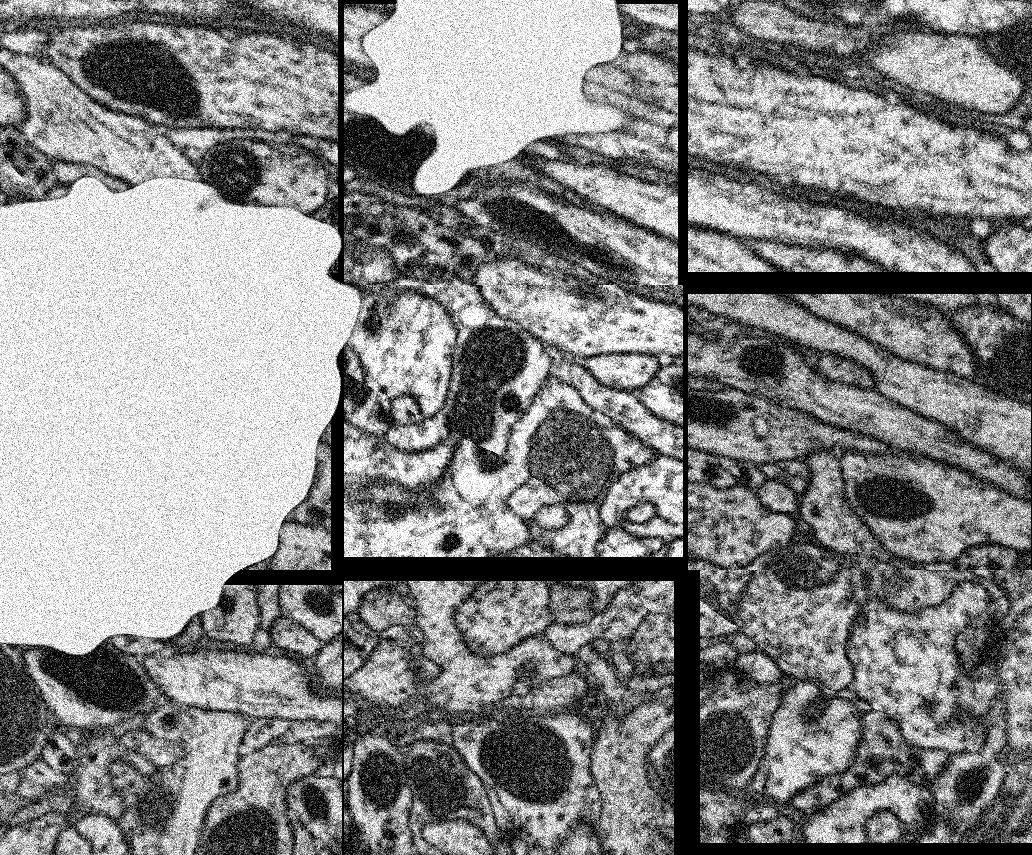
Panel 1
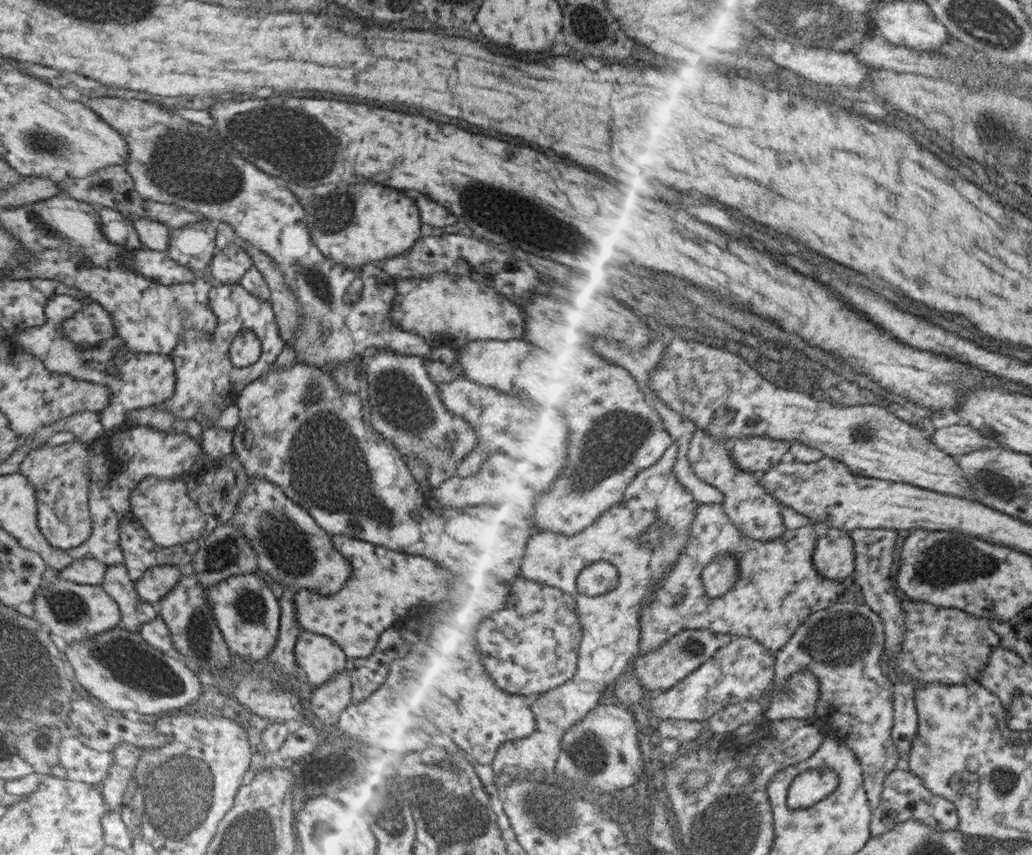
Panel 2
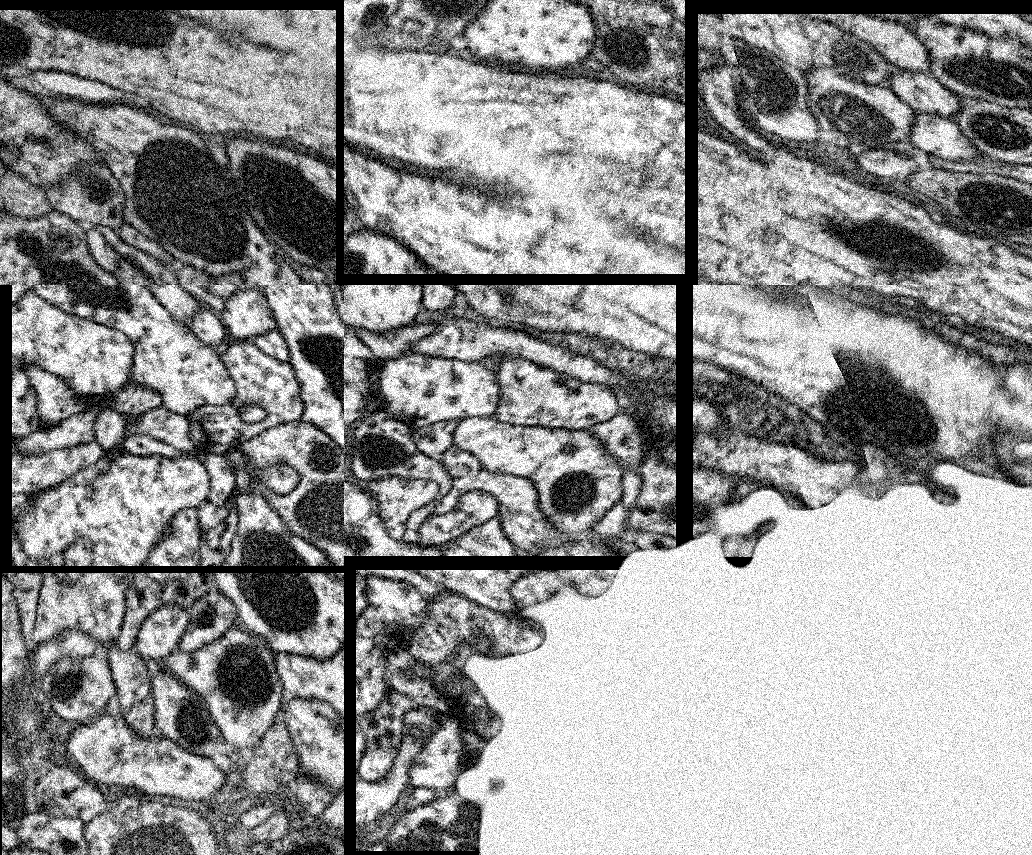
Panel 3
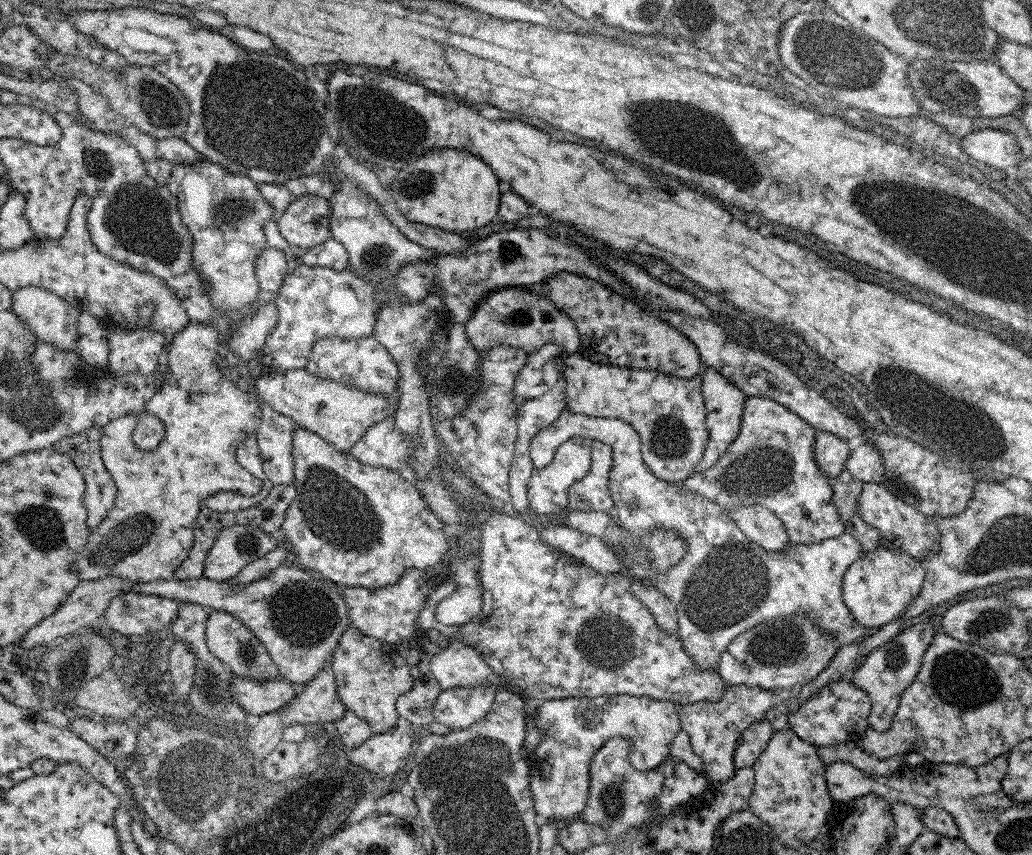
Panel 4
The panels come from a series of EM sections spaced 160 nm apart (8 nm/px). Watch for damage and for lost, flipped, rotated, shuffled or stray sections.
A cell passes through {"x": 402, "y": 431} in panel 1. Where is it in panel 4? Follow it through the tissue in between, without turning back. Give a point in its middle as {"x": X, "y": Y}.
{"x": 548, "y": 492}

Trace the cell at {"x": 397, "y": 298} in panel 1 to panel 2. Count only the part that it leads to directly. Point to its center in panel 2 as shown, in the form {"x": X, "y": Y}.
{"x": 509, "y": 424}

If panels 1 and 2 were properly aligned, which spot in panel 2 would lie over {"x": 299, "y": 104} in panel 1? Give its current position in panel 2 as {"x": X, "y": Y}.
{"x": 404, "y": 164}

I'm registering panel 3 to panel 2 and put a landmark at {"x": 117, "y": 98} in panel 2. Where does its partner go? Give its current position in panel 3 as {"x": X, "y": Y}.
{"x": 122, "y": 113}

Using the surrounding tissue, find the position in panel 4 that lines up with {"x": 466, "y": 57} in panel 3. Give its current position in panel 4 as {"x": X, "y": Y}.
{"x": 564, "y": 23}

